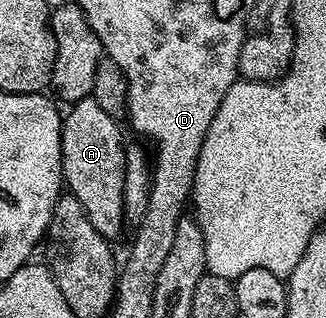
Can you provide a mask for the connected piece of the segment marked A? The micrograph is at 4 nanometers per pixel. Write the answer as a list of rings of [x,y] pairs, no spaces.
[[[90,96],[72,103],[64,111],[61,123],[61,173],[68,193],[83,204],[87,220],[95,232],[116,240],[127,226],[123,212],[123,172],[126,143],[121,143],[118,119],[107,116]]]

